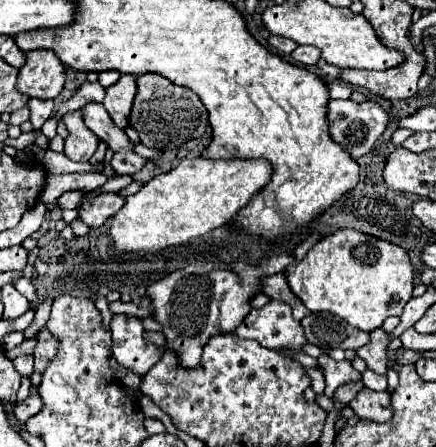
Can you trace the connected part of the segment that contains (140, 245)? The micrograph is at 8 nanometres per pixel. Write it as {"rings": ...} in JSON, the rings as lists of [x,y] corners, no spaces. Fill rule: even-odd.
{"rings":[[[205,157],[183,159],[175,169],[155,175],[135,195],[129,195],[125,205],[113,217],[111,239],[117,251],[157,251],[171,245],[181,245],[193,237],[201,237],[225,223],[229,223],[249,201],[271,181],[273,167],[267,159],[219,159],[211,161]]]}

